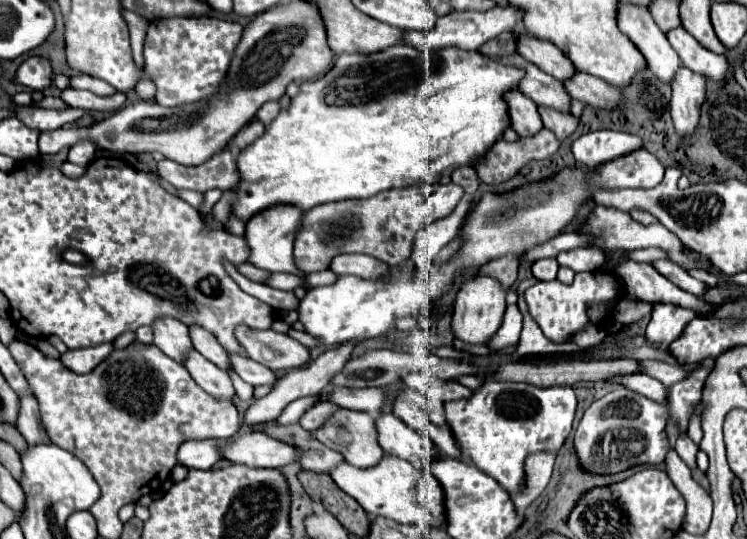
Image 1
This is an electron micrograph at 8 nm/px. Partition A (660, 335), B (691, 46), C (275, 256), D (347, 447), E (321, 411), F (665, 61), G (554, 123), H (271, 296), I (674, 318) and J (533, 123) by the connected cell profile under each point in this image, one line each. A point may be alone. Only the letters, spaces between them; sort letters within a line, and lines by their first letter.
A I
B
C
D
E
F
G
H
J

